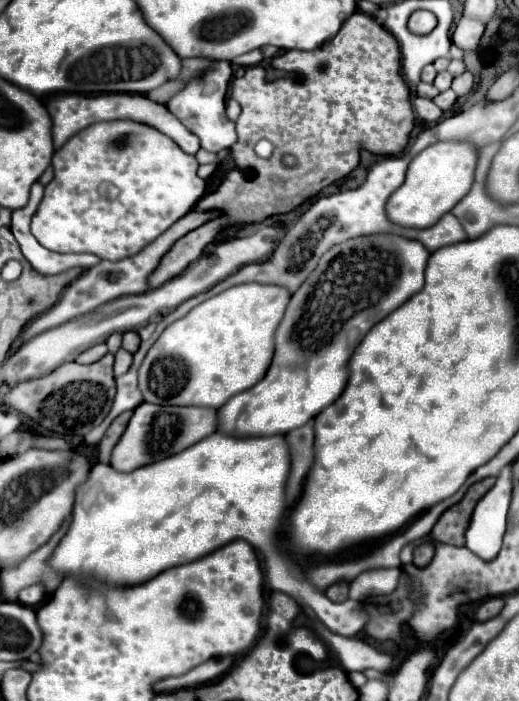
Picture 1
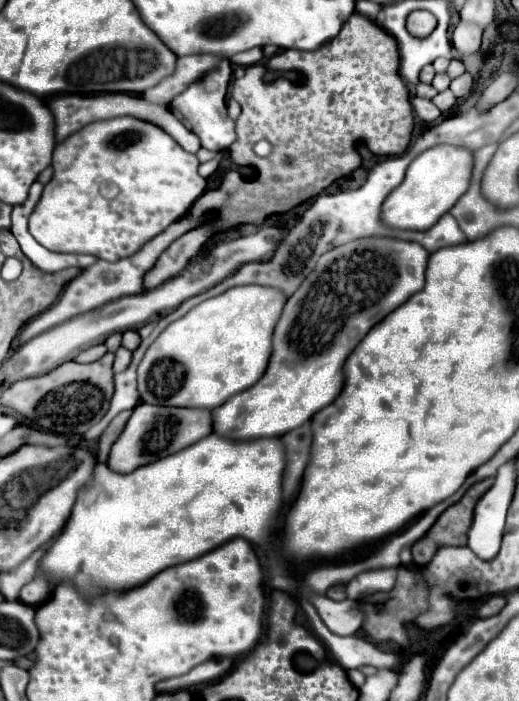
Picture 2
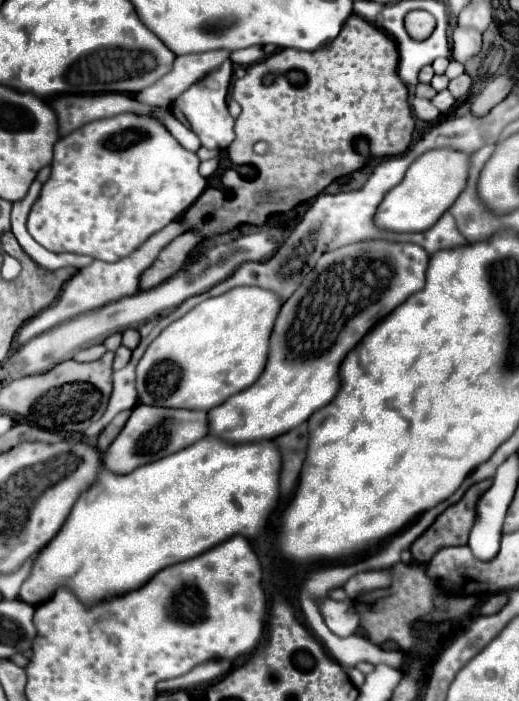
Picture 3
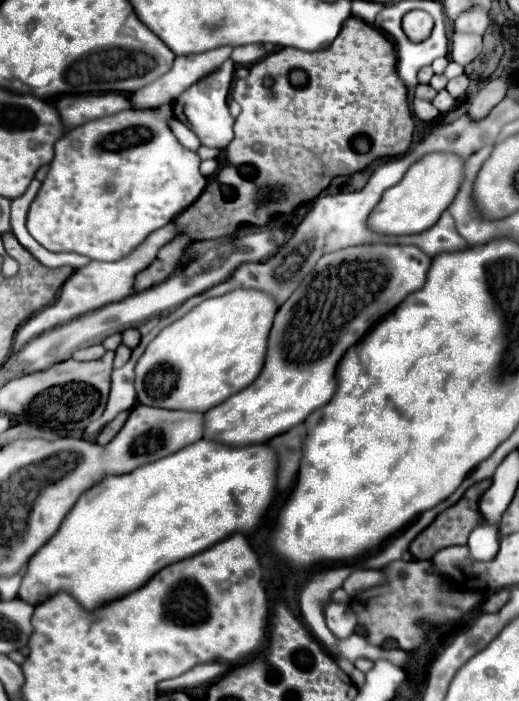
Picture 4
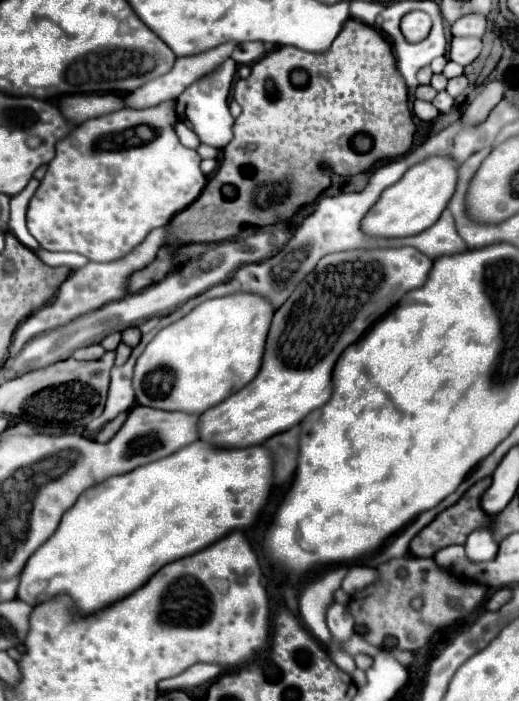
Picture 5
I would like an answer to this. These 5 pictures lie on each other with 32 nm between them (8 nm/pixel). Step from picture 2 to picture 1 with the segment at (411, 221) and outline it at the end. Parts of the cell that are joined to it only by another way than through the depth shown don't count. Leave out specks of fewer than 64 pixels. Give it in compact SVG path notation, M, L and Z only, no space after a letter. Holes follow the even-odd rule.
M440 140L422 150L408 166L406 182L388 200L388 218L408 228L428 228L448 214L470 190L478 148L468 140Z

